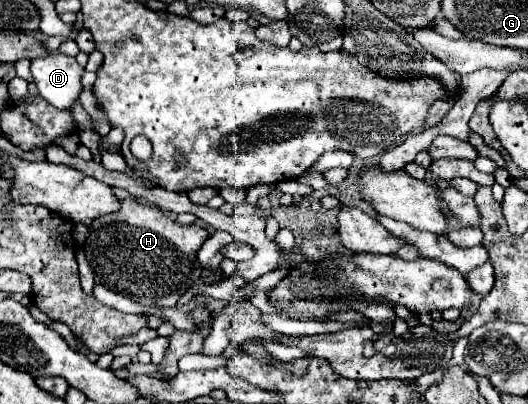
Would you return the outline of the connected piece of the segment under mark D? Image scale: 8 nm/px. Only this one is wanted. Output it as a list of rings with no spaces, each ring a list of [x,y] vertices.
[[[52,52],[46,58],[32,60],[32,76],[40,96],[58,110],[72,110],[82,92],[80,78],[84,68],[76,58]]]

